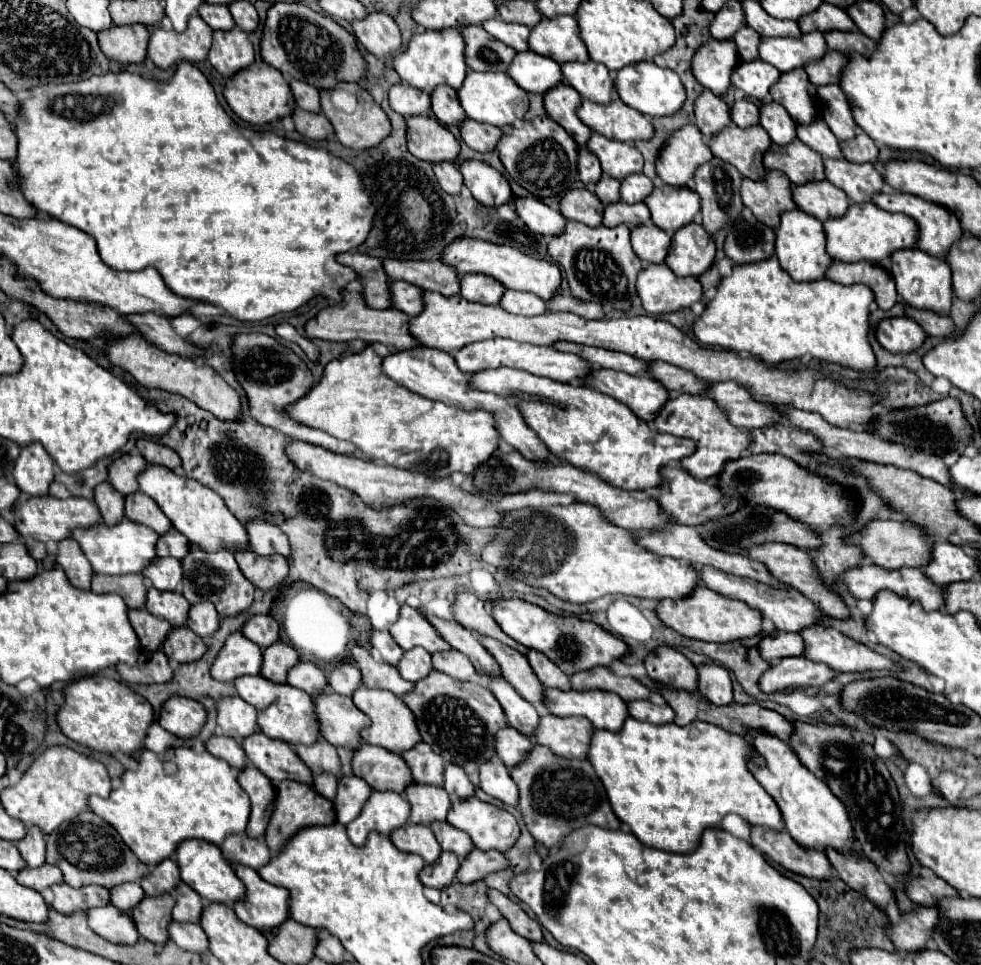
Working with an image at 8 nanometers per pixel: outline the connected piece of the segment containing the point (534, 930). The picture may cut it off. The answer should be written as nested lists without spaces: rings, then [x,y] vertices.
[[[487,889],[487,895],[489,895],[489,901],[501,911],[501,915],[511,923],[511,929],[515,933],[519,933],[529,941],[543,941],[541,925],[535,919],[531,919],[515,901],[511,901],[509,897],[505,897],[495,889]]]

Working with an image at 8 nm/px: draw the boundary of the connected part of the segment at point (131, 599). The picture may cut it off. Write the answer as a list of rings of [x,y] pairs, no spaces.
[[[93,573],[91,591],[95,593],[117,593],[123,597],[125,605],[131,609],[139,609],[145,605],[147,589],[143,585],[143,577],[139,573],[127,573],[127,577],[107,577]]]

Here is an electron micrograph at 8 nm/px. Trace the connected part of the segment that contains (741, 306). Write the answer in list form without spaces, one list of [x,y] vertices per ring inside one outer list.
[[[773,255],[767,261],[735,265],[733,273],[719,281],[715,299],[711,299],[705,305],[703,315],[695,319],[693,333],[705,345],[719,345],[737,353],[751,353],[769,365],[811,355],[813,359],[871,371],[875,369],[875,355],[871,353],[871,345],[867,341],[869,303],[873,303],[873,293],[867,285],[837,285],[829,279],[797,283],[791,281],[787,271],[779,267],[777,257]]]

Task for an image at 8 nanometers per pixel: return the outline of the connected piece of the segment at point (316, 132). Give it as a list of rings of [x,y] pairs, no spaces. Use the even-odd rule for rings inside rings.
[[[295,109],[295,113],[291,113],[293,121],[295,121],[295,129],[309,139],[325,139],[327,135],[333,133],[333,127],[329,123],[329,119],[323,113],[307,113],[303,109]]]

